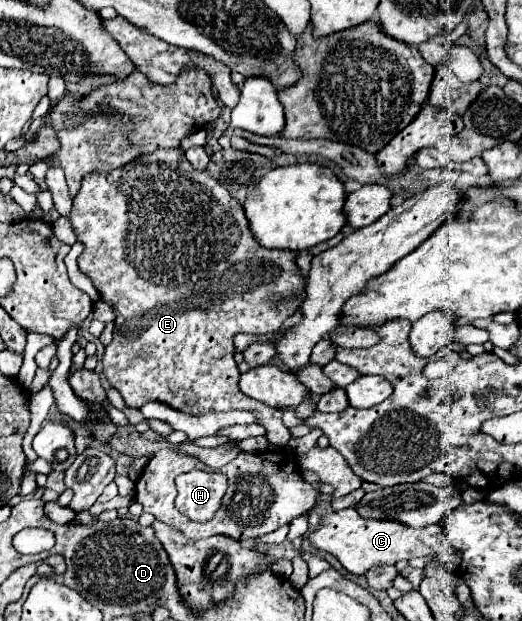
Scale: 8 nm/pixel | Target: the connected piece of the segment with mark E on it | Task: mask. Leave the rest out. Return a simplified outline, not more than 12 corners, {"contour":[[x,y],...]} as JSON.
{"contour":[[182,148],[92,172],[70,224],[128,406],[282,412],[234,334],[302,304],[292,250]]}

